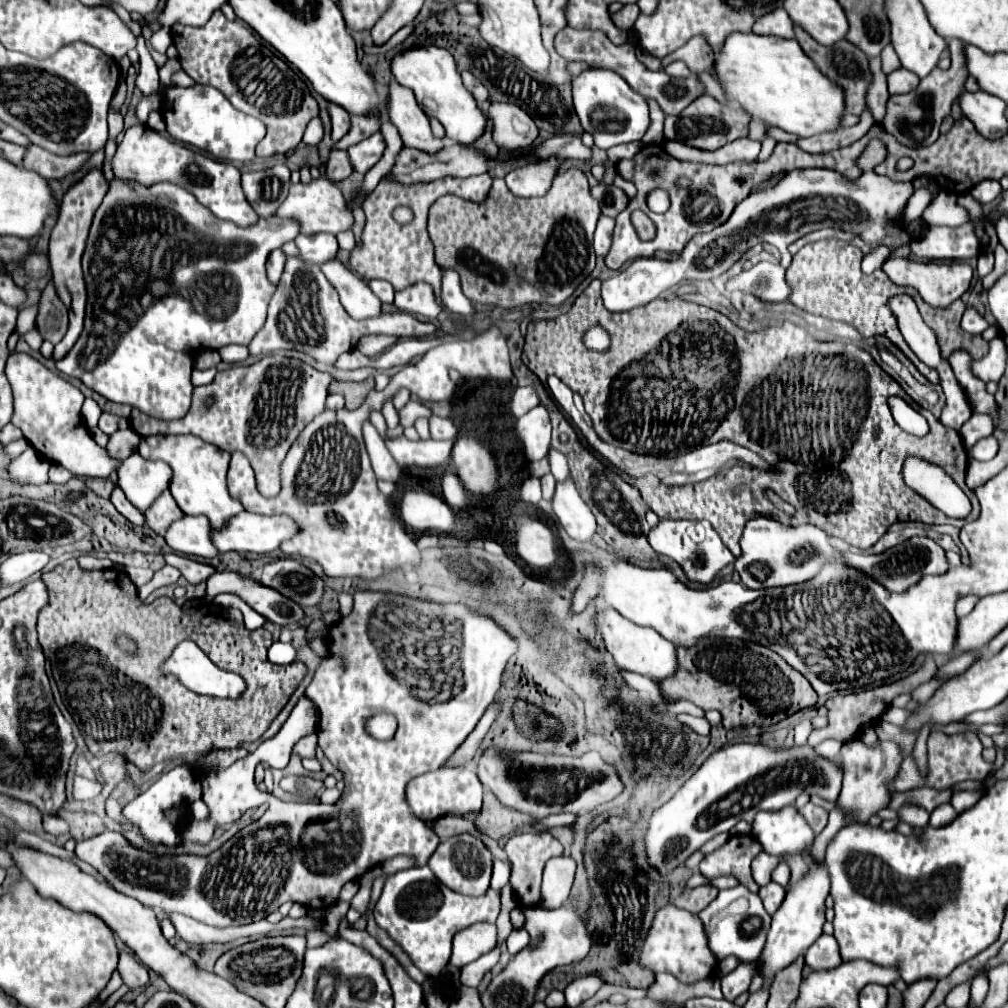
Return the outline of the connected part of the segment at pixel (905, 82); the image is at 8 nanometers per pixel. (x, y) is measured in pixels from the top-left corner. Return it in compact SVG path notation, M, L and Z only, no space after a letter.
M897 69L893 71L889 77L887 77L887 83L889 83L889 93L891 95L899 95L899 93L907 93L907 91L913 91L917 85L919 85L919 79L917 75L913 75L909 69Z

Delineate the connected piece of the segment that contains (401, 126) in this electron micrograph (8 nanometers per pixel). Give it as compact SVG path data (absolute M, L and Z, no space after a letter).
M391 81L387 99L387 117L399 129L405 147L415 147L427 153L437 153L443 147L443 139L433 137L429 119L419 107L413 91Z

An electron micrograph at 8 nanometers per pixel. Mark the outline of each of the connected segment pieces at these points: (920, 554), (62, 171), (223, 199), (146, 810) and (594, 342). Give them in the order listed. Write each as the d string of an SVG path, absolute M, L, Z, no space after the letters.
M911 537L891 549L887 549L881 555L859 555L859 553L847 553L849 565L859 567L873 575L881 585L885 585L889 591L907 591L911 585L919 583L925 575L943 575L949 569L945 551L929 537Z
M29 145L25 147L25 159L21 163L21 167L29 169L29 171L37 171L43 179L51 181L51 179L63 179L71 173L77 173L87 161L89 161L91 153L75 153L69 157L61 157L61 155L53 155L37 145Z
M135 125L125 131L125 137L119 143L117 153L111 161L111 167L113 167L113 175L117 179L134 180L135 183L139 183L143 187L151 187L155 183L163 183L163 181L181 185L183 189L189 189L195 195L195 199L205 209L209 209L217 219L233 221L239 227L249 227L249 225L257 223L257 219L259 219L243 195L241 173L237 167L233 167L231 163L215 161L203 153L195 153L195 151L187 149L185 145L171 141L145 125Z
M175 765L173 769L169 769L167 773L163 773L159 777L159 781L155 781L145 793L137 795L133 799L133 803L123 807L123 817L139 827L139 833L145 841L151 843L159 843L159 845L177 845L179 843L179 833L177 829L169 823L169 819L165 817L165 811L171 807L181 807L181 803L191 804L195 800L202 797L201 782L197 780L193 771L184 765Z
M593 327L587 335L585 335L585 343L589 345L589 347L601 347L601 351L609 345L609 337L607 337L607 331L603 331L603 329L599 329L599 327Z

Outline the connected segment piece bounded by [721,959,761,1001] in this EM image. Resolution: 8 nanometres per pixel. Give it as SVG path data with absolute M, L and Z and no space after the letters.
M761 959L753 961L753 963L741 963L737 969L723 975L721 977L721 991L723 991L725 999L733 1001L737 995L747 991L751 985L751 979L759 973L759 969L761 969Z

